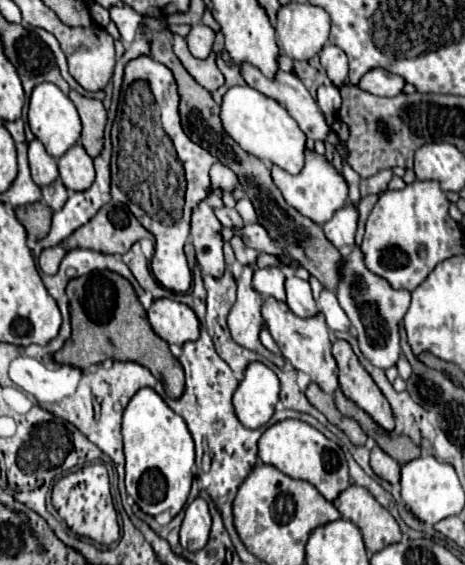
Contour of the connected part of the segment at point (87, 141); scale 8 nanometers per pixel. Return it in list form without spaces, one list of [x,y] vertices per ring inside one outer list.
[[[70,90],[70,100],[74,102],[80,120],[82,120],[82,146],[84,150],[96,158],[102,152],[104,142],[104,126],[106,126],[106,110],[98,98],[88,98],[76,90]]]

